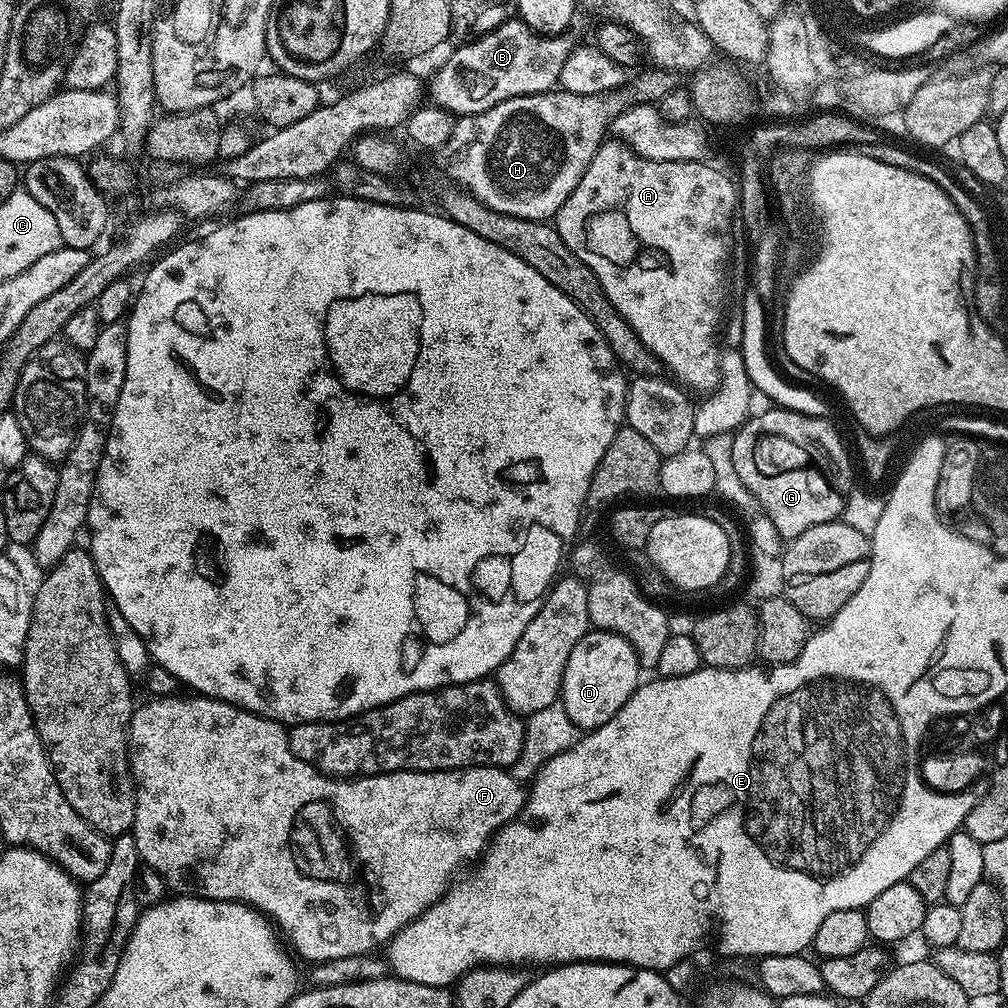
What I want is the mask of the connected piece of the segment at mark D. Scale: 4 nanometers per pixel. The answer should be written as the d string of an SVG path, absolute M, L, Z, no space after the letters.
M589 630L585 636L570 650L570 662L566 662L566 670L562 678L560 687L559 703L564 705L566 714L570 714L570 722L576 724L580 730L595 730L602 727L626 702L636 693L636 689L642 683L642 669L630 642L613 632L601 632L599 630Z

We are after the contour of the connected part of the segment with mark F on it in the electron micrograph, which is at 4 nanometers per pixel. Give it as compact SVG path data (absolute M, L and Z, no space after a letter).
M177 694L174 696L158 696L148 698L144 705L137 707L132 713L132 720L128 724L128 767L132 769L132 783L136 790L136 817L132 823L131 835L136 839L138 846L138 854L141 861L150 865L154 870L158 870L158 874L162 874L162 878L168 881L171 891L176 894L185 896L201 896L207 900L237 900L240 904L251 904L253 908L257 908L260 912L270 917L279 927L288 934L296 946L295 951L299 956L305 956L308 960L348 960L351 956L364 956L367 952L372 952L376 947L387 945L394 934L398 934L398 930L402 929L409 921L418 917L436 900L444 895L449 887L450 881L453 879L452 871L459 864L464 864L467 860L473 861L483 853L487 843L496 835L496 831L503 824L508 824L513 818L520 813L524 808L526 799L526 788L521 781L512 777L511 771L502 768L487 768L486 766L478 766L477 768L451 768L445 772L383 772L377 776L358 776L355 778L337 778L335 776L326 776L319 772L312 764L302 762L302 758L298 758L290 750L288 745L288 733L285 725L278 723L276 720L271 720L265 716L259 716L253 712L248 712L244 708L235 708L233 704L227 704L221 700L211 700L209 696L201 696L199 694Z

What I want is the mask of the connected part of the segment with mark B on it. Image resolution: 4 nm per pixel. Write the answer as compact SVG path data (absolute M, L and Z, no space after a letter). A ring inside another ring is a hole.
M519 18L508 19L449 56L435 74L431 86L429 83L433 103L456 116L472 115L512 97L553 91L559 85L564 62L576 47L573 41L564 39L568 38L534 32Z

